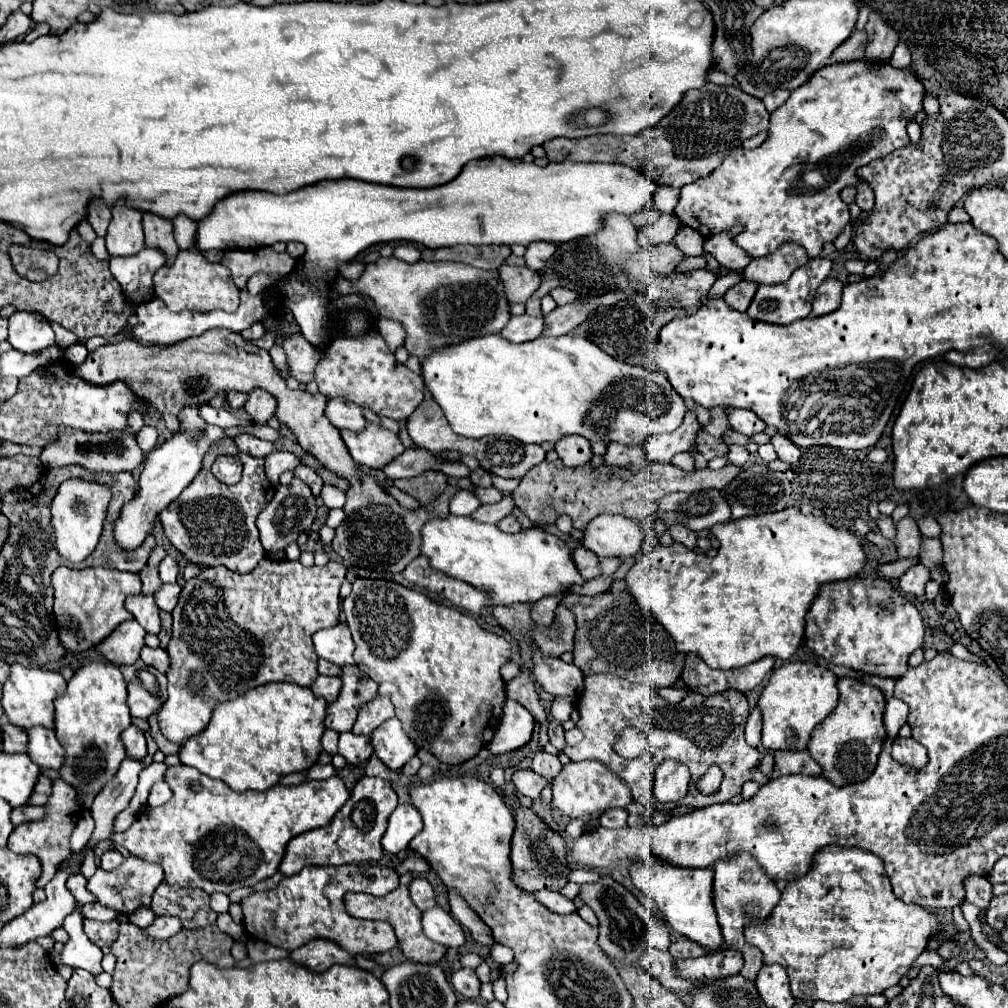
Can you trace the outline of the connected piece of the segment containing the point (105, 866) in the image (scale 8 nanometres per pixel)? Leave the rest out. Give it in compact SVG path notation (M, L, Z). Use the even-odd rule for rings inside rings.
M106 850L100 860L102 860L102 864L100 864L102 870L114 870L122 864L122 854L118 850Z

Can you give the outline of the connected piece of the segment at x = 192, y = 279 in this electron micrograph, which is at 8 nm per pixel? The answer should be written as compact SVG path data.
M196 248L192 250L180 250L174 264L162 266L154 274L154 292L158 298L166 302L166 306L174 312L180 310L224 310L224 312L236 312L238 308L238 288L232 282L230 270L224 264L214 264L204 258L204 254Z

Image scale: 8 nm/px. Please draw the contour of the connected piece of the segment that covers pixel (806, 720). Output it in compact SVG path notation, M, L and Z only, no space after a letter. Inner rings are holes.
M788 662L776 668L764 686L758 708L762 712L762 746L776 750L806 750L812 730L836 708L836 676L814 662Z

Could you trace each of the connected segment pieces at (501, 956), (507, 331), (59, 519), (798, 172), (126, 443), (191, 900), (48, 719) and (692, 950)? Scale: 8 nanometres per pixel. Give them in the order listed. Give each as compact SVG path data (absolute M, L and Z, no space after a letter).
M494 944L494 946L492 946L490 956L492 956L492 960L498 962L500 966L506 966L506 964L510 964L510 962L514 960L514 952L512 952L508 946L500 946L500 944Z
M520 314L520 316L512 316L510 324L500 334L512 342L528 342L528 340L540 338L542 330L544 330L544 318L542 316Z
M74 478L74 480L66 480L64 484L60 484L60 490L52 500L52 526L56 532L56 548L66 560L70 560L74 564L86 560L94 552L98 538L102 534L102 522L98 522L98 524L86 522L86 520L94 520L94 518L104 518L104 514L100 514L100 508L102 508L100 488L104 488L104 486L92 484L86 492L86 502L84 502L84 482Z
M864 58L824 66L806 84L792 90L790 98L770 114L770 130L762 146L754 150L736 148L708 178L686 184L680 190L674 212L686 226L692 226L692 214L696 226L702 228L698 230L702 236L712 236L742 224L744 230L734 242L752 258L768 256L786 242L804 246L808 256L816 258L822 244L832 242L850 222L850 210L840 200L840 190L856 186L856 168L910 144L906 124L918 112L924 112L924 94L924 86L914 70L894 68L892 62L870 62Z
M126 426L124 430L110 430L98 434L86 432L62 432L62 440L58 444L50 444L50 448L42 450L40 456L44 466L66 466L66 464L80 464L94 474L120 474L120 472L134 472L136 466L144 462L144 452L136 442L136 434Z
M162 882L152 896L156 916L180 916L186 928L204 928L214 924L218 914L210 908L210 896L198 888L180 888Z
M22 664L10 666L10 676L4 682L4 696L2 706L6 710L8 722L28 730L32 726L46 726L54 728L54 698L66 692L66 680L56 670L46 668L26 668Z
M680 936L676 942L672 942L670 948L668 948L668 952L676 960L680 960L680 958L698 958L698 956L706 954L706 950L700 944L694 944L692 940L686 940L684 936Z

